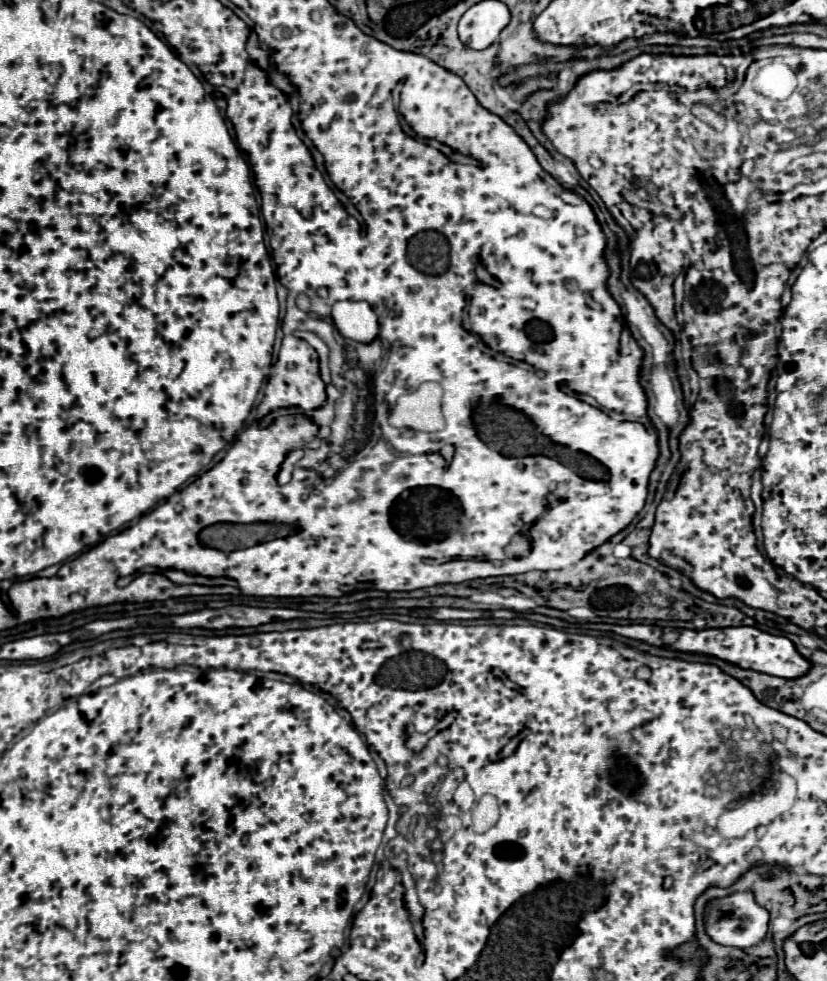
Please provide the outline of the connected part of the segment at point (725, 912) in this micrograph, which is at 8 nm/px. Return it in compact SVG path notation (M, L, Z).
M751 891L735 892L725 899L711 901L707 913L719 909L719 927L707 927L715 943L733 947L759 945L769 929L769 911L759 907Z

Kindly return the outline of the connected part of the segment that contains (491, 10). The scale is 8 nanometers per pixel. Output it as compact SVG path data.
M481 1L459 21L459 39L471 49L487 49L509 25L511 13L501 1Z

